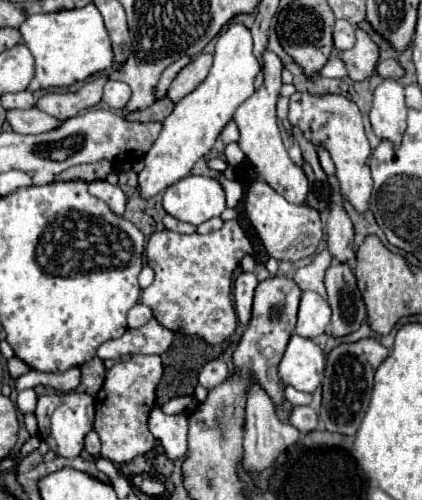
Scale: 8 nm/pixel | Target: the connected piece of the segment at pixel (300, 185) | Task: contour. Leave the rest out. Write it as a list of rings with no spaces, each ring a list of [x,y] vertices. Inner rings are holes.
[[[265,50],[263,52],[263,86],[257,88],[255,94],[249,96],[235,110],[233,122],[239,128],[239,146],[245,152],[245,156],[249,158],[249,162],[257,168],[261,178],[271,188],[275,188],[275,192],[279,192],[285,200],[289,200],[291,204],[303,204],[307,190],[309,190],[307,176],[287,156],[287,150],[283,146],[281,132],[279,132],[279,126],[277,126],[277,118],[275,118],[275,102],[279,98],[279,88],[281,88],[281,70],[283,70],[283,66],[281,66],[279,56],[273,54],[271,50]]]

